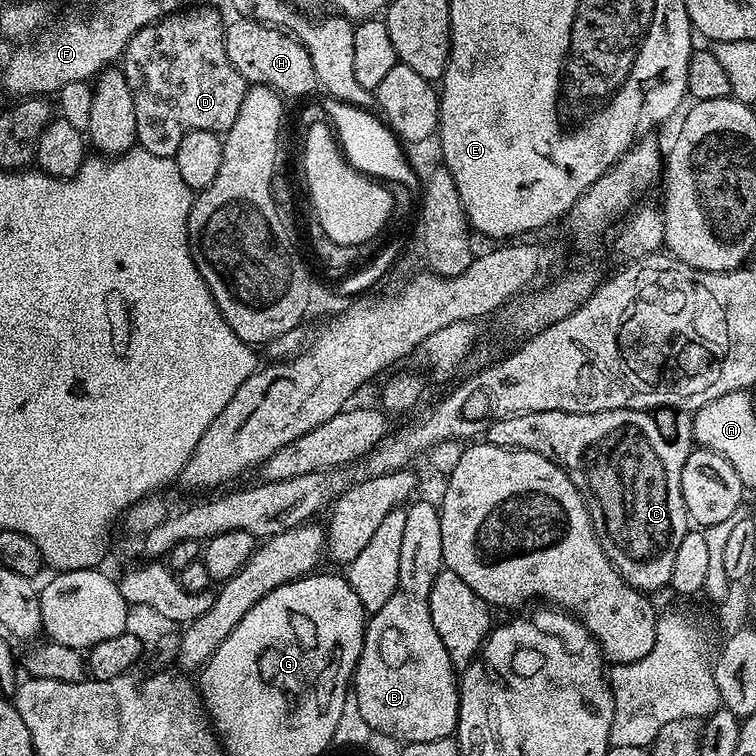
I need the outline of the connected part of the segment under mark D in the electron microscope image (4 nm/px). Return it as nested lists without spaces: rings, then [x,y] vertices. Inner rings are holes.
[[[212,8],[201,12],[165,15],[129,38],[122,71],[134,94],[136,143],[150,154],[175,157],[182,137],[190,130],[223,134],[234,126],[249,83],[226,58],[223,20]]]

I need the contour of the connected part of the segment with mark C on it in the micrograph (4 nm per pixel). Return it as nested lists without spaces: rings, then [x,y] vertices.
[[[631,408],[590,414],[546,410],[507,416],[504,420],[491,421],[486,428],[487,443],[537,452],[564,469],[570,482],[574,482],[577,490],[584,495],[588,517],[592,519],[592,528],[606,558],[610,558],[625,584],[645,594],[669,587],[678,546],[690,530],[688,511],[682,502],[682,466],[694,447],[691,419],[678,421],[676,437],[667,440],[659,422],[652,416],[655,415]]]

